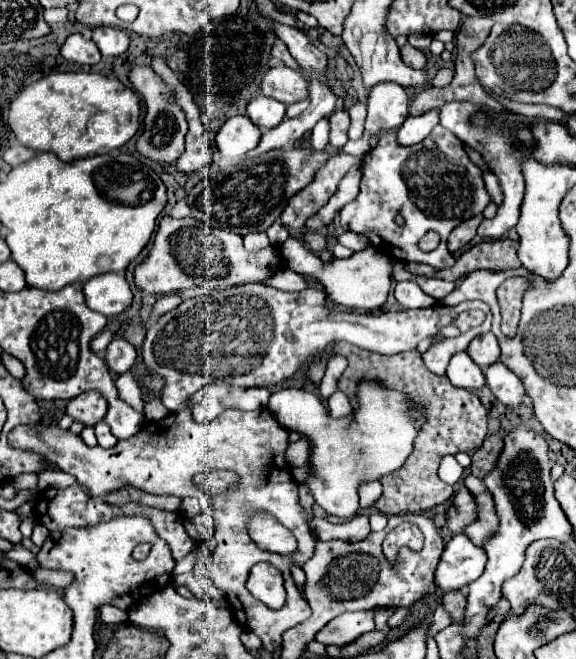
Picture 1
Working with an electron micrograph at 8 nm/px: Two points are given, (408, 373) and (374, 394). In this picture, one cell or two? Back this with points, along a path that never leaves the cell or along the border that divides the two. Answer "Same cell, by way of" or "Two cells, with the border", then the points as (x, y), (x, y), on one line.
Two cells, with the border (353, 409), (359, 408), (358, 388), (361, 386), (361, 383), (370, 381), (380, 383), (387, 389), (405, 394), (411, 403), (411, 415), (414, 417)

